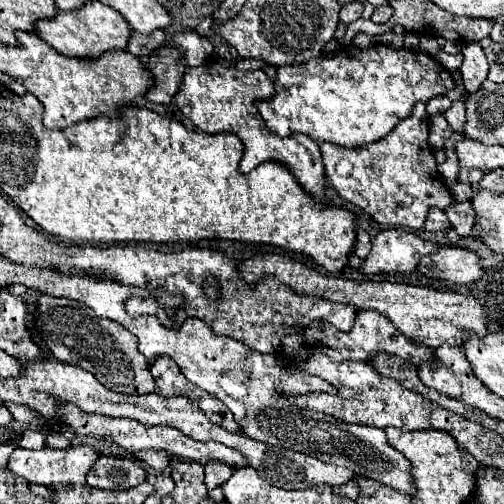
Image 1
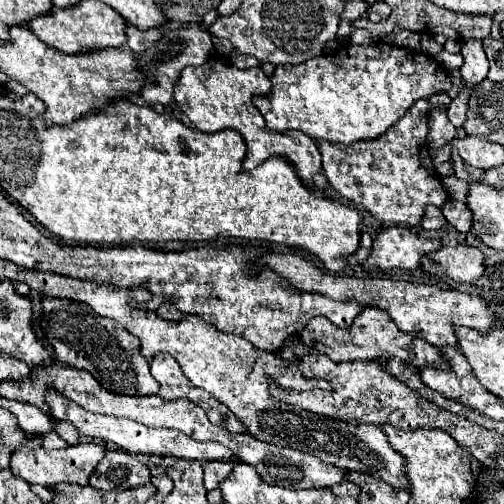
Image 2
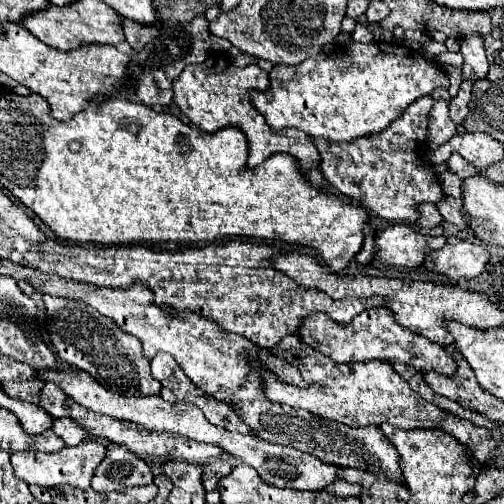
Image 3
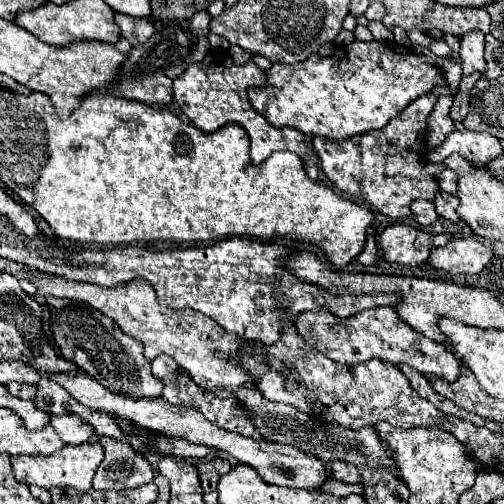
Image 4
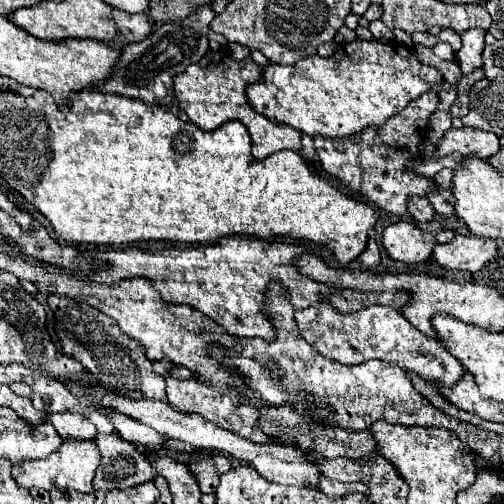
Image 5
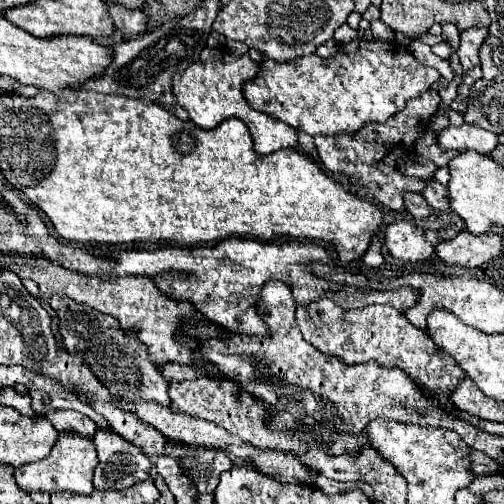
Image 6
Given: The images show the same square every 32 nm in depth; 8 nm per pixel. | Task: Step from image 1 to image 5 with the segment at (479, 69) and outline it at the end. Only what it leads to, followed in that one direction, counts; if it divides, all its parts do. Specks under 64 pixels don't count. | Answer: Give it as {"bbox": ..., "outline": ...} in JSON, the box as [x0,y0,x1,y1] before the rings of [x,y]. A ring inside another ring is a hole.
{"bbox":[456,30,484,74],"outline":[[[468,30],[462,34],[462,48],[456,54],[458,64],[464,74],[470,74],[476,68],[482,68],[482,50],[484,50],[484,32],[480,30]]]}

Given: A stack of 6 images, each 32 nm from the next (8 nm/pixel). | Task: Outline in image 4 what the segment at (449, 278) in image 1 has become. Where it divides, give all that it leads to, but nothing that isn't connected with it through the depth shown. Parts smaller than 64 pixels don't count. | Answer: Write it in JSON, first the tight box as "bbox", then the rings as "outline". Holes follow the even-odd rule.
{"bbox":[428,238,492,274],"outline":[[[454,238],[444,248],[432,248],[428,264],[436,270],[456,274],[478,274],[492,258],[490,244],[472,238]]]}

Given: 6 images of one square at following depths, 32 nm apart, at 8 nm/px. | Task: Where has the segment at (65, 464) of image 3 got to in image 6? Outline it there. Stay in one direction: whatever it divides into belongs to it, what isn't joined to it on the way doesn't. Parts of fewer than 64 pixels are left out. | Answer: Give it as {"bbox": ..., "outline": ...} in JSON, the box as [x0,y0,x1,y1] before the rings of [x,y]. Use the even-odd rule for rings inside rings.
{"bbox":[14,436,98,494],"outline":[[[60,436],[56,442],[56,448],[46,456],[44,460],[28,462],[18,468],[14,468],[14,478],[18,486],[26,492],[42,490],[42,492],[52,492],[52,490],[68,490],[68,492],[80,492],[80,494],[90,494],[92,488],[92,476],[94,468],[98,466],[98,452],[92,440],[84,440],[82,436]]]}

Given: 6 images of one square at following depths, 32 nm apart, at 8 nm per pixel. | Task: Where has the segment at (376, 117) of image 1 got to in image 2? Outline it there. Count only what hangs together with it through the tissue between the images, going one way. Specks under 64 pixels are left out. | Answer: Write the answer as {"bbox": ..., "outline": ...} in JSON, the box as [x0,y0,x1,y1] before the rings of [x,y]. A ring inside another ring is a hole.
{"bbox":[254,42,452,146],"outline":[[[374,42],[372,46],[348,44],[340,52],[304,62],[302,70],[292,74],[284,66],[276,66],[270,80],[272,92],[254,98],[270,130],[280,134],[300,130],[312,140],[328,140],[344,146],[386,134],[416,100],[426,100],[436,92],[452,88],[450,72],[434,58],[386,42]]]}

